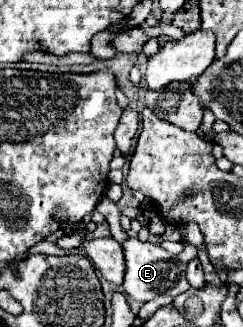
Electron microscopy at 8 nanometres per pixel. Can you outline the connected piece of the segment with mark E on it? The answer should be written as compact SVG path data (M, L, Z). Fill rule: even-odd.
M129 237L123 243L123 253L125 253L125 261L127 261L127 271L125 271L125 281L123 281L123 289L127 295L131 295L135 301L151 301L157 295L169 295L175 297L183 291L187 291L191 285L185 277L185 269L189 265L191 259L197 257L197 247L193 243L183 241L183 251L179 255L171 255L167 253L163 247L153 245L153 243L141 243L137 237Z

